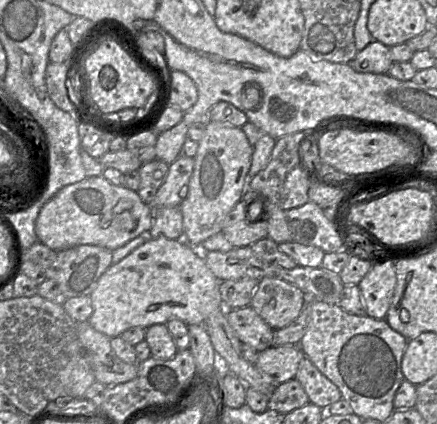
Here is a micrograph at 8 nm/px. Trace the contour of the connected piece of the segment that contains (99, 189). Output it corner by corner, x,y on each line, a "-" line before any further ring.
90,176
60,189
40,210
35,222
37,240
54,251
78,245
96,245
115,250
124,246
153,225
153,209
144,203
137,191
126,186
116,186
101,176

